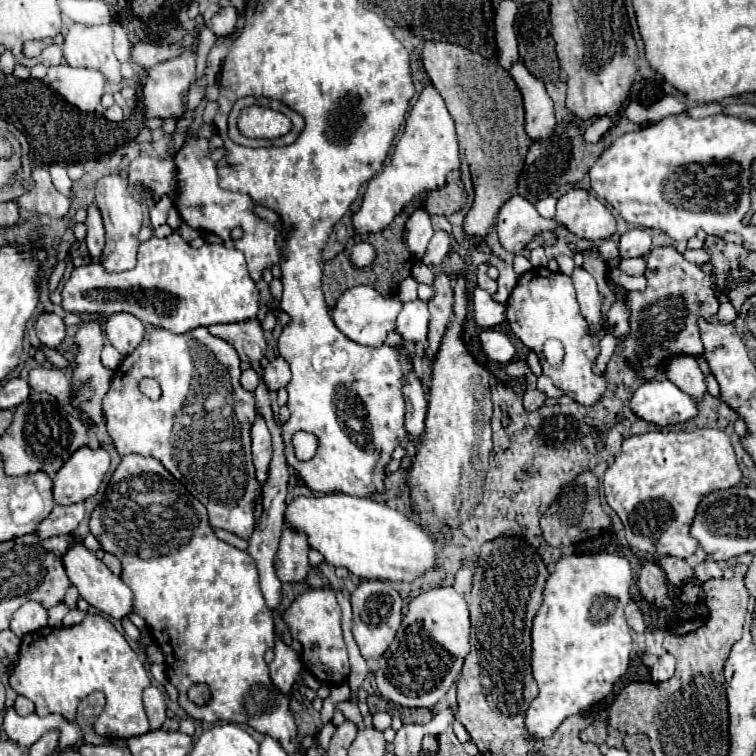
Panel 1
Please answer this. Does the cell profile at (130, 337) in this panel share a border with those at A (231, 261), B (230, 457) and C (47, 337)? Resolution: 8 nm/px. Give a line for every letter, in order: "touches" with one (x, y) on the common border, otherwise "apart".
A: touches (129, 313)
B: touches (139, 344)
C: apart

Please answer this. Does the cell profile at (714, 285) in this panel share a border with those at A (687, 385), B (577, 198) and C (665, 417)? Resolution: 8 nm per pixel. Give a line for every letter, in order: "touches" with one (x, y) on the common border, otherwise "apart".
A: touches (675, 356)
B: apart
C: touches (654, 379)

